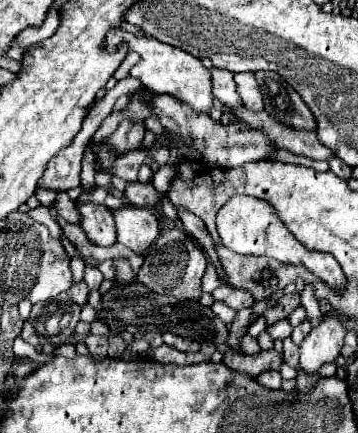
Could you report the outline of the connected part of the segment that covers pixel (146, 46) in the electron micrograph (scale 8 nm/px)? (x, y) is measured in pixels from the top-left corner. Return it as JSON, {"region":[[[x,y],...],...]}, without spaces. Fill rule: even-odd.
{"region":[[[111,29],[105,37],[105,51],[107,53],[115,53],[121,45],[127,45],[129,51],[139,53],[139,63],[131,67],[129,75],[139,79],[147,89],[155,91],[155,93],[169,93],[173,97],[177,97],[179,101],[185,101],[187,105],[191,105],[193,109],[197,109],[199,113],[207,113],[211,111],[211,101],[213,101],[213,93],[211,93],[211,81],[209,81],[209,69],[203,67],[203,63],[197,57],[191,57],[189,53],[165,45],[153,37],[137,37],[133,33],[121,31],[121,29]]]}

